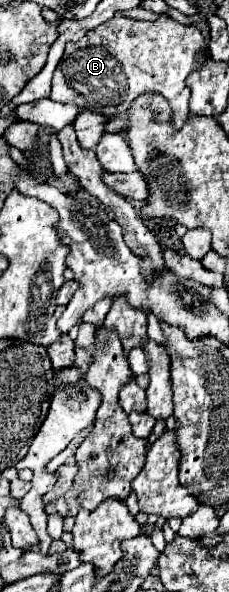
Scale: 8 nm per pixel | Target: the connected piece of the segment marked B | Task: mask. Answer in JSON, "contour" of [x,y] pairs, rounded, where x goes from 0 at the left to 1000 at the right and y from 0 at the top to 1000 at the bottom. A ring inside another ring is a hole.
{"contour":[[[493,27],[476,37],[424,44],[415,51],[389,51],[354,68],[284,74],[284,91],[231,125],[231,152],[214,166],[476,196],[493,182],[520,179],[537,193],[572,179],[572,169],[624,155],[712,155],[755,186],[755,213],[782,220],[825,199],[825,152],[808,145],[808,132],[834,125],[834,118],[852,118],[852,95],[878,81],[904,81],[878,54],[852,44],[808,44],[738,27],[703,27],[677,37]]]}

